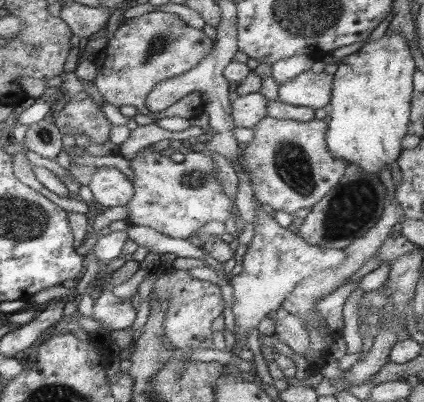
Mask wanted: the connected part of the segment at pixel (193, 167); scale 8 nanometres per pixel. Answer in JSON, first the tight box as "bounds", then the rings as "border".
{"bounds":[124,146,232,240],"border":[[[154,146],[138,150],[126,160],[134,174],[134,198],[124,206],[128,226],[148,226],[168,238],[188,240],[200,228],[228,220],[232,202],[222,192],[214,176],[214,164],[196,152],[184,152],[184,162],[172,162],[170,156],[154,152]]]}

